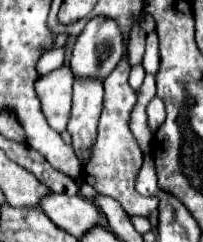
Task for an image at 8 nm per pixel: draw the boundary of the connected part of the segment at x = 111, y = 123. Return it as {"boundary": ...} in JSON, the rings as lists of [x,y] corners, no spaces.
{"boundary":[[[122,60],[118,62],[118,68],[114,68],[114,72],[104,82],[104,110],[102,110],[100,124],[98,124],[98,140],[94,144],[90,162],[84,166],[84,180],[92,184],[100,194],[120,200],[122,208],[130,216],[148,218],[158,212],[158,198],[142,196],[134,188],[136,176],[142,166],[142,152],[138,148],[136,138],[132,136],[128,128],[130,110],[136,102],[136,92],[128,86],[128,74],[130,74],[130,64],[128,60]]]}

